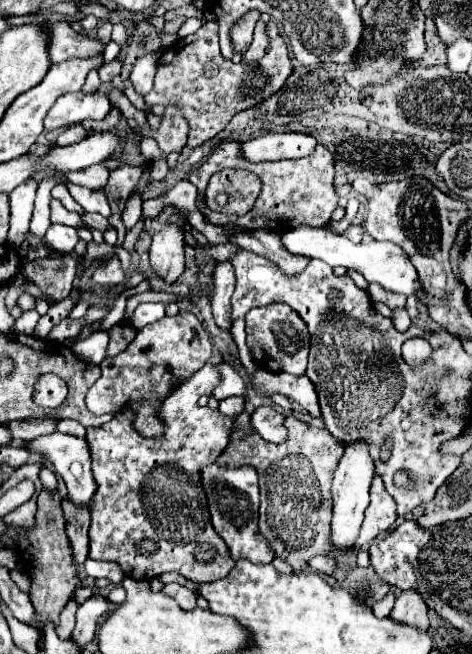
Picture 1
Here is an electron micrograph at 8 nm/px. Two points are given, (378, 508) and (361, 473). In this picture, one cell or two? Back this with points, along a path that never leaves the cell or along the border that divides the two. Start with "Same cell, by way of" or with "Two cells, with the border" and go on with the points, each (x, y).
Two cells, with the border (357, 542), (357, 539), (359, 539), (359, 533), (361, 533), (362, 531), (361, 527), (364, 523), (365, 511), (369, 504), (370, 486), (375, 476)

